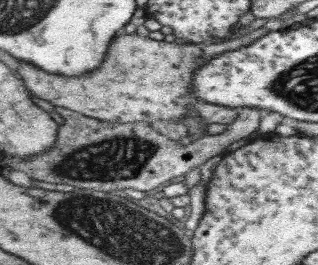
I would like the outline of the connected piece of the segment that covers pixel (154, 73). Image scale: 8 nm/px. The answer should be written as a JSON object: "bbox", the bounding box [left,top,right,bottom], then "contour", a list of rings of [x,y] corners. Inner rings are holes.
{"bbox":[16,27,269,122],"contour":[[[260,27],[235,39],[207,44],[158,42],[137,33],[123,34],[111,40],[103,64],[95,72],[87,72],[87,76],[51,76],[49,72],[41,72],[27,61],[19,62],[16,74],[30,95],[43,98],[55,107],[71,109],[102,122],[179,122],[187,114],[187,106],[198,100],[192,94],[194,71],[219,53],[243,47],[267,32],[269,30]],[[159,46],[161,50],[157,50]]]}

